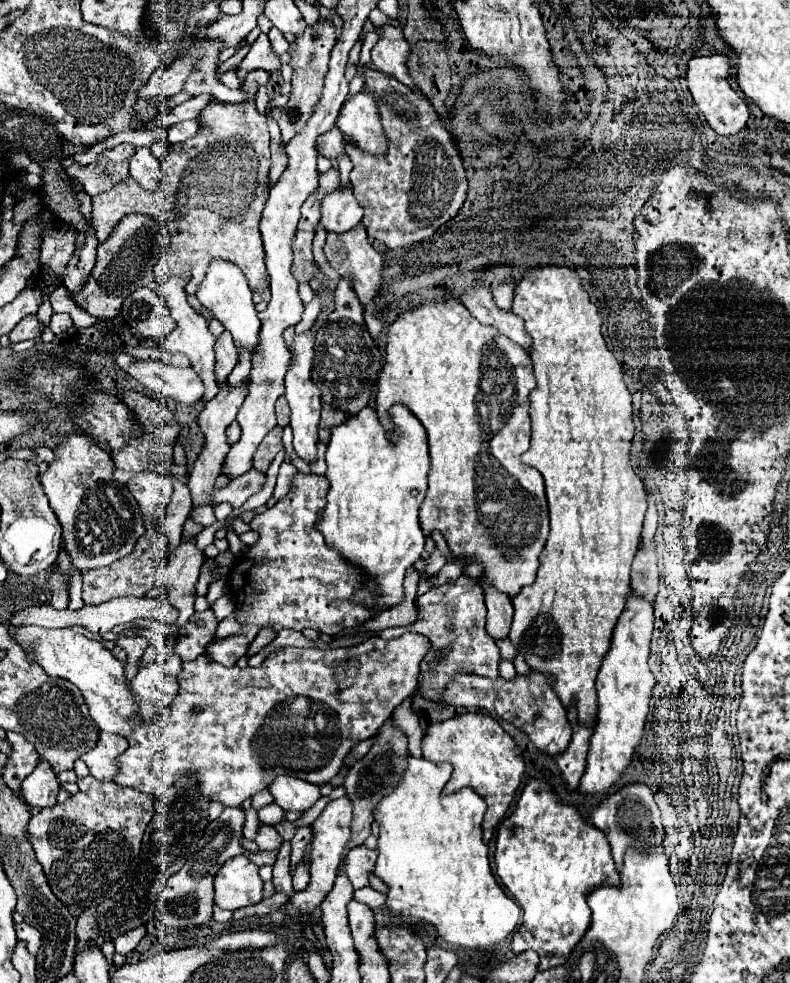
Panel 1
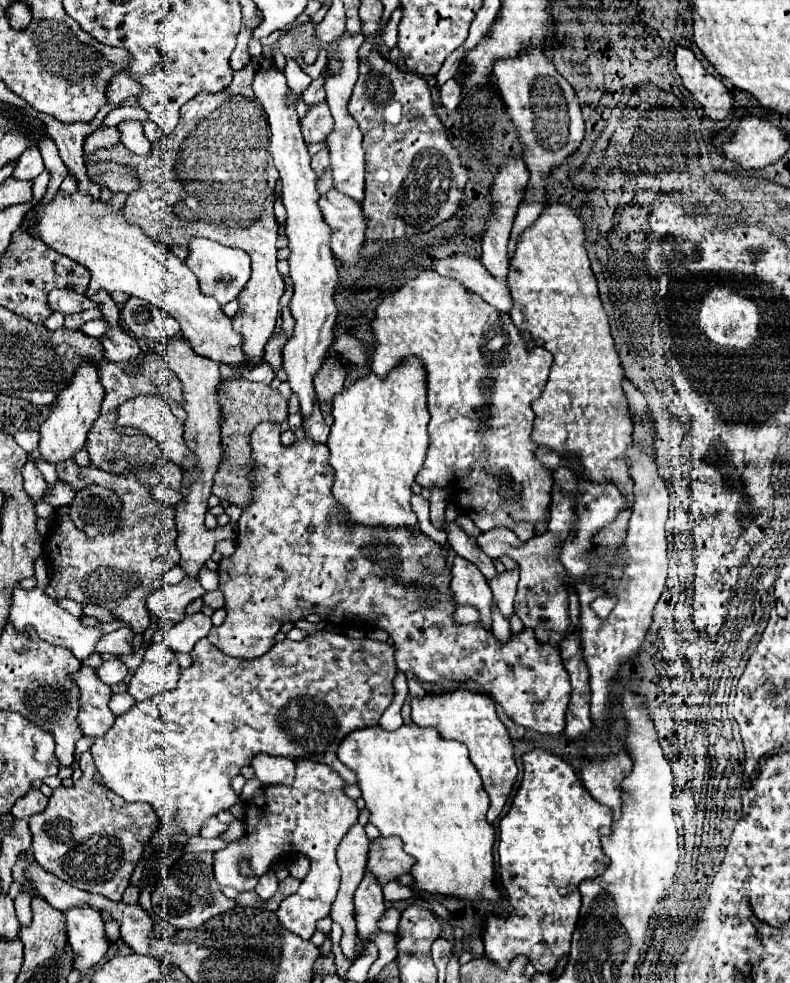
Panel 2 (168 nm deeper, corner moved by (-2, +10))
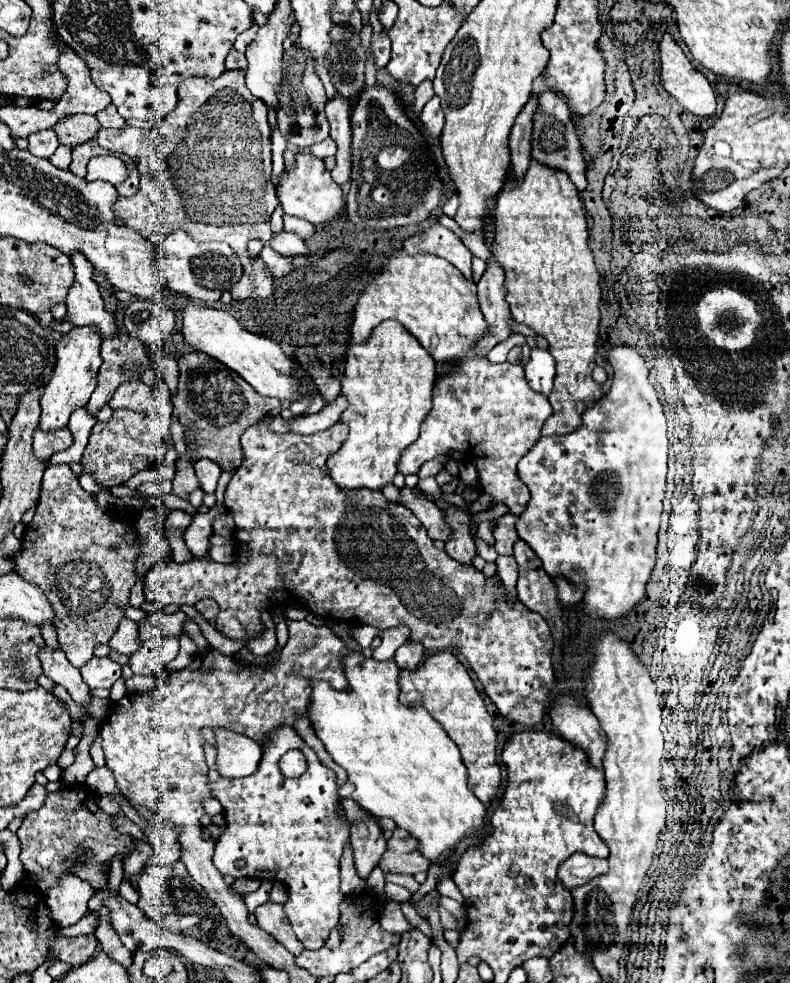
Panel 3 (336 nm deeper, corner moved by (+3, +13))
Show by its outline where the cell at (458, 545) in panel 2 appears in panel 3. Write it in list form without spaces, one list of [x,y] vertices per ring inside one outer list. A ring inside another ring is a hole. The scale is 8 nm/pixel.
[[[408,487],[400,489],[400,503],[404,507],[408,507],[420,519],[420,523],[426,527],[430,539],[446,541],[450,537],[450,529],[444,523],[444,515],[440,513],[440,509],[438,509],[436,503],[426,501],[422,497],[416,497],[412,493],[412,489],[408,489]]]

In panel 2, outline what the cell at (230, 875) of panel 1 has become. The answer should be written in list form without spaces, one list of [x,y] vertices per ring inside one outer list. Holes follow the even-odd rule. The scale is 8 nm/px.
[[[295,760],[295,782],[293,786],[261,786],[255,796],[247,802],[245,816],[245,842],[231,842],[227,848],[215,852],[215,880],[221,886],[233,886],[239,892],[255,890],[257,880],[239,872],[239,862],[247,862],[253,876],[259,878],[269,870],[273,860],[287,860],[293,854],[305,854],[311,858],[311,870],[301,880],[295,894],[287,896],[279,904],[279,922],[293,934],[309,940],[315,932],[315,922],[325,918],[331,910],[331,902],[339,890],[341,870],[335,860],[335,850],[347,830],[355,824],[359,808],[341,788],[343,780],[329,766]]]

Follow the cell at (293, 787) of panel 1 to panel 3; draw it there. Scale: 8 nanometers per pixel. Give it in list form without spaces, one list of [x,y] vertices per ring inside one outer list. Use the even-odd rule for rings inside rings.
[[[216,729],[216,765],[222,777],[248,777],[258,769],[262,747],[236,731]]]

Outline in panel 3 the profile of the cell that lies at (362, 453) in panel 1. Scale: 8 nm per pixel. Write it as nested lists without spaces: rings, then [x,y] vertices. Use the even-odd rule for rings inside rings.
[[[392,319],[376,325],[376,331],[372,331],[366,343],[350,345],[344,363],[346,371],[342,377],[342,395],[348,397],[350,407],[340,417],[340,421],[350,427],[350,433],[342,449],[328,459],[330,475],[340,487],[382,489],[382,485],[392,483],[392,477],[398,473],[396,461],[400,459],[400,453],[418,439],[420,423],[432,409],[432,383],[436,381],[434,365],[436,361],[432,355],[428,355],[428,351],[424,351],[424,347],[420,347],[418,339]]]

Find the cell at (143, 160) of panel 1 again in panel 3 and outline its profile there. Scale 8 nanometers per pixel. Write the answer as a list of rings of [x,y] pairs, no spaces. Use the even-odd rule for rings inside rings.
[[[108,105],[104,111],[100,111],[100,115],[96,115],[100,127],[124,127],[126,119],[122,115],[118,115],[114,105]]]

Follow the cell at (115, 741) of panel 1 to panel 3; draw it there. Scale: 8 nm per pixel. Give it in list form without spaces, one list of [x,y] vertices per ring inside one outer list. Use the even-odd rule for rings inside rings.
[[[48,645],[40,647],[38,651],[38,659],[42,663],[42,671],[48,679],[52,679],[54,683],[64,685],[66,691],[72,695],[72,699],[84,707],[90,703],[90,687],[82,681],[80,669],[76,669],[64,655],[64,651],[60,649],[52,649]]]

